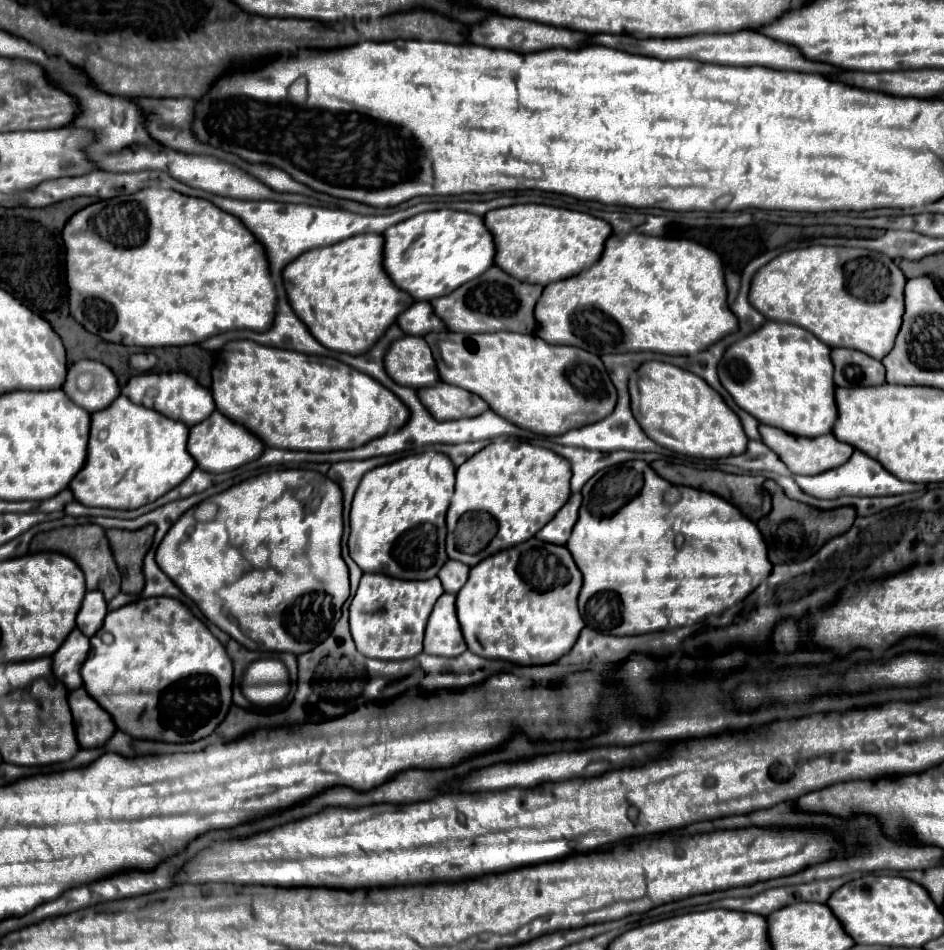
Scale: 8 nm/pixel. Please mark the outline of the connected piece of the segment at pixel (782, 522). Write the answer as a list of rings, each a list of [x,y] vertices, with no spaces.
[[[774,480],[766,482],[766,490],[772,494],[772,512],[762,520],[758,520],[758,530],[766,540],[768,558],[772,564],[806,560],[830,538],[848,532],[856,520],[856,508],[852,506],[842,506],[836,510],[816,510],[812,506],[806,506],[798,500],[788,498]]]

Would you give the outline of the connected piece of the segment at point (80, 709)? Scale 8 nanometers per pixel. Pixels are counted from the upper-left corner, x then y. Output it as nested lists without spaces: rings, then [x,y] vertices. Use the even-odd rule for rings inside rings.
[[[84,686],[68,692],[70,710],[74,716],[76,738],[82,748],[104,744],[116,730],[112,716],[98,706],[98,702],[84,690]]]

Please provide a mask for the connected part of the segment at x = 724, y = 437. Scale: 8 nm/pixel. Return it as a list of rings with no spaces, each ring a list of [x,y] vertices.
[[[650,360],[630,374],[628,388],[632,414],[646,436],[656,444],[698,458],[724,458],[746,450],[748,438],[742,430],[740,418],[700,376],[674,364]]]

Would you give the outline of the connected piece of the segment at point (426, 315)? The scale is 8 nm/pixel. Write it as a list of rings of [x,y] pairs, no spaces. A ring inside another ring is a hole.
[[[414,302],[410,308],[406,308],[406,312],[402,312],[402,316],[398,316],[396,322],[404,334],[416,334],[416,336],[446,330],[446,326],[432,312],[432,306],[428,302]]]

